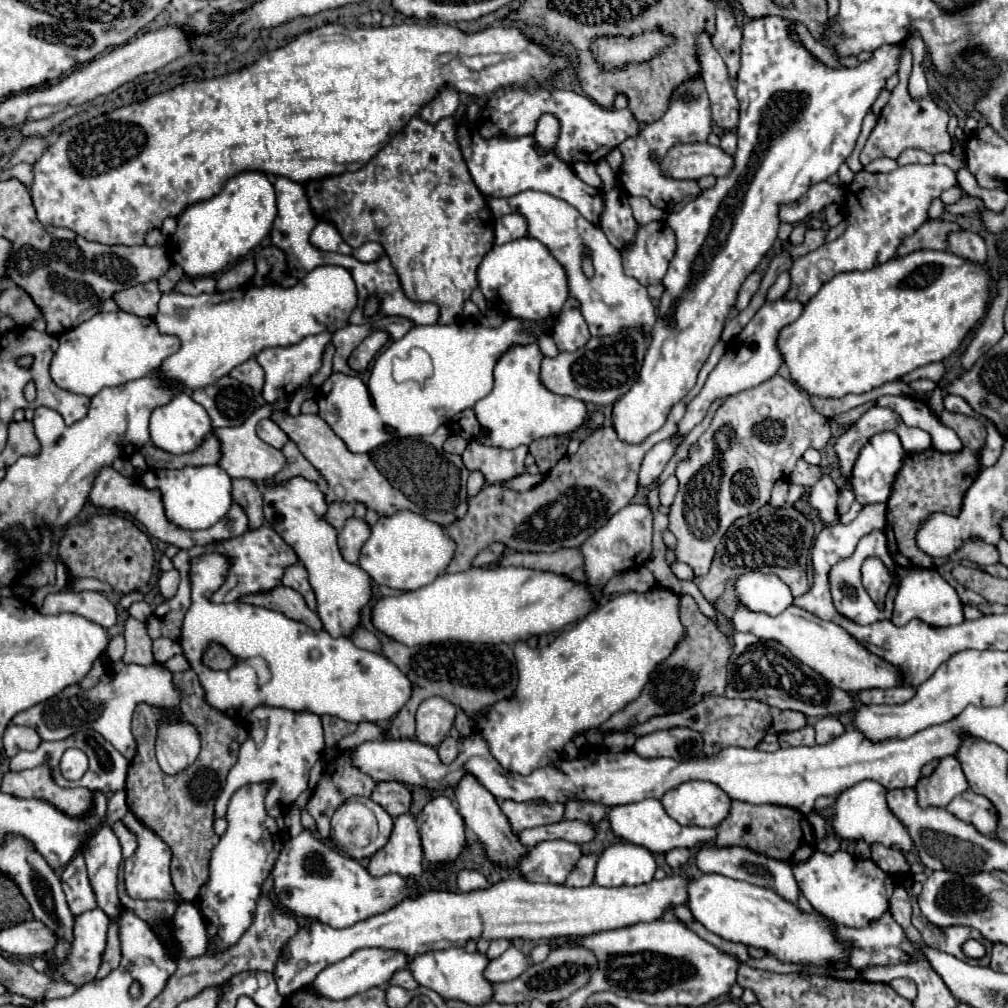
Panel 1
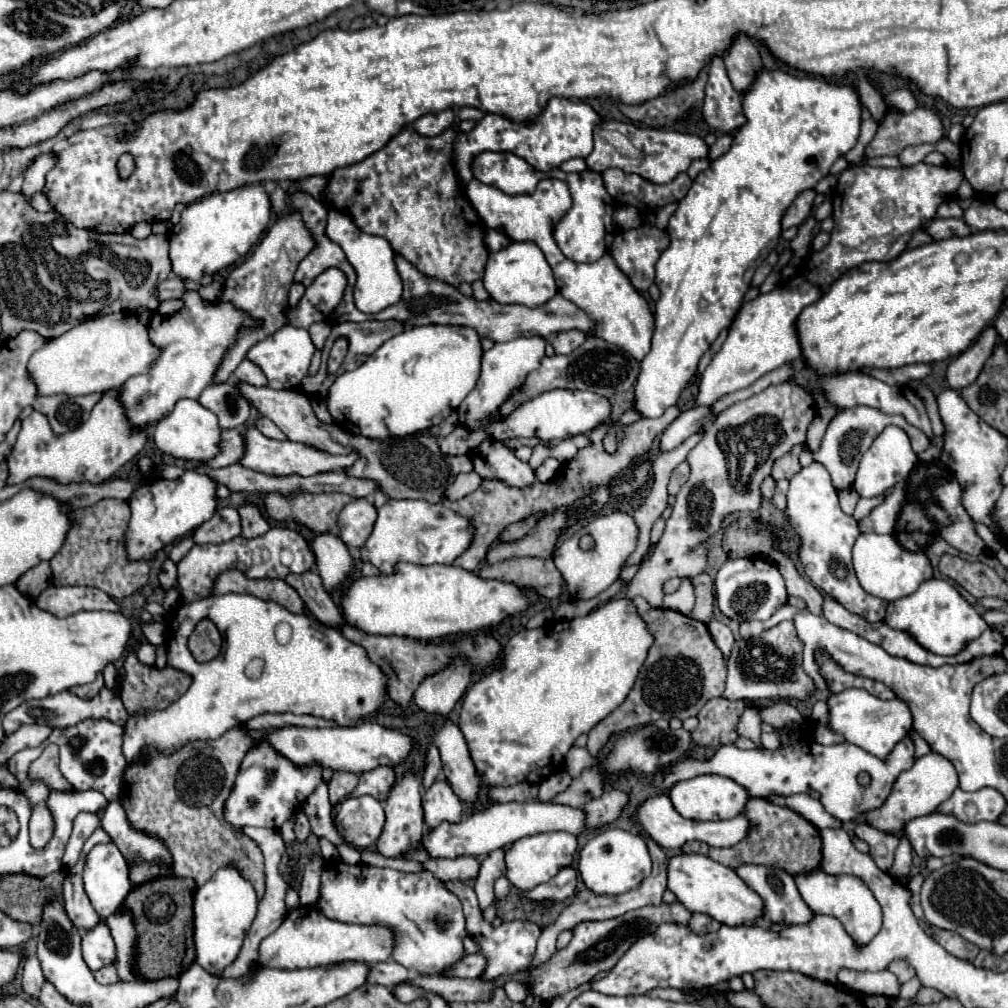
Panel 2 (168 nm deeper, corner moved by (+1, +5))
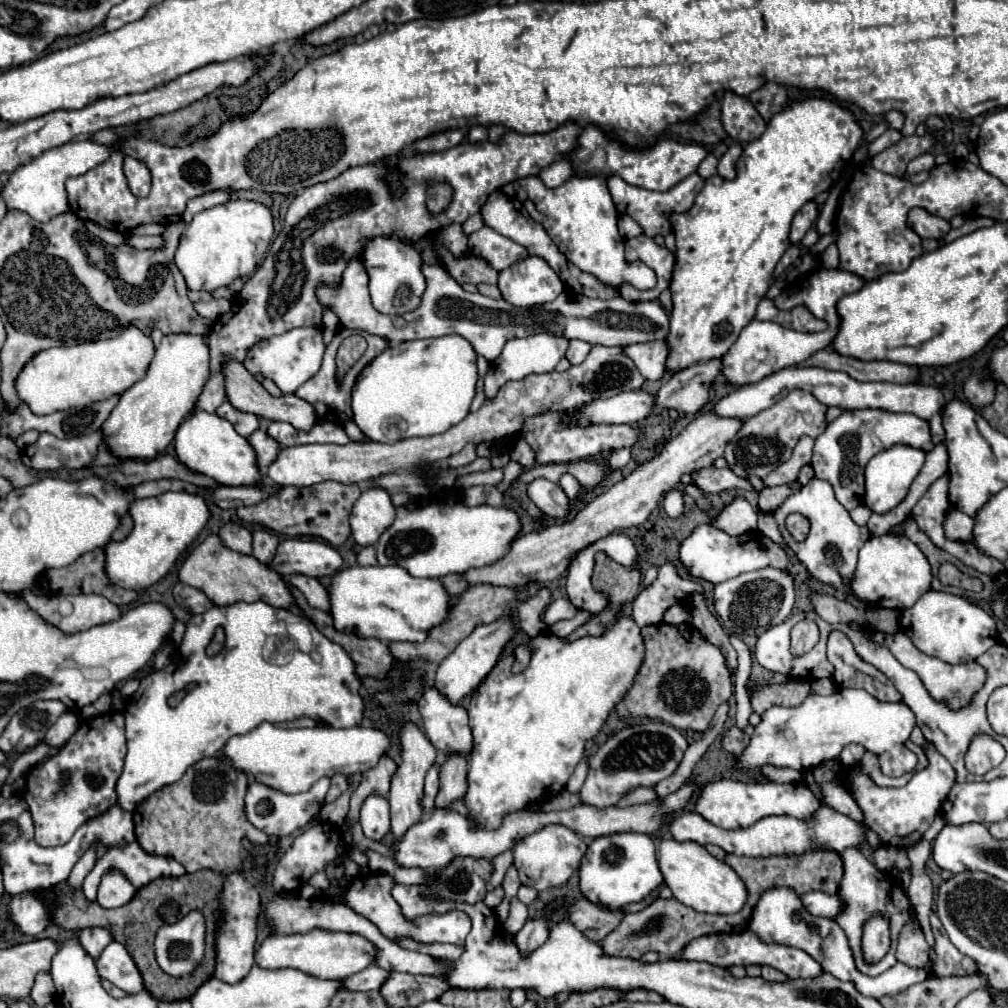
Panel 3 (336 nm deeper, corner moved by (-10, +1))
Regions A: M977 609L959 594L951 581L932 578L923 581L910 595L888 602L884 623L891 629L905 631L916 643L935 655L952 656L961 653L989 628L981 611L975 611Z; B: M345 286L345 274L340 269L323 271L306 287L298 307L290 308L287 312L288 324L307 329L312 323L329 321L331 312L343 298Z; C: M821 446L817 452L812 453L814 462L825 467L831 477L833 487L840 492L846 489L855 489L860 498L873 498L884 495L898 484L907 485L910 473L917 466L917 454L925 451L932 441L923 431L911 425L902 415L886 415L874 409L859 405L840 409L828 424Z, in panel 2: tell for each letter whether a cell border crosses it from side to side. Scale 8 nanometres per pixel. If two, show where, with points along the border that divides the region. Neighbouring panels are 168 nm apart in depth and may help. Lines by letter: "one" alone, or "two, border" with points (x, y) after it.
A: one
B: one
C: two, border (916, 454), (912, 450), (906, 434), (898, 426), (888, 425), (862, 453), (852, 487)

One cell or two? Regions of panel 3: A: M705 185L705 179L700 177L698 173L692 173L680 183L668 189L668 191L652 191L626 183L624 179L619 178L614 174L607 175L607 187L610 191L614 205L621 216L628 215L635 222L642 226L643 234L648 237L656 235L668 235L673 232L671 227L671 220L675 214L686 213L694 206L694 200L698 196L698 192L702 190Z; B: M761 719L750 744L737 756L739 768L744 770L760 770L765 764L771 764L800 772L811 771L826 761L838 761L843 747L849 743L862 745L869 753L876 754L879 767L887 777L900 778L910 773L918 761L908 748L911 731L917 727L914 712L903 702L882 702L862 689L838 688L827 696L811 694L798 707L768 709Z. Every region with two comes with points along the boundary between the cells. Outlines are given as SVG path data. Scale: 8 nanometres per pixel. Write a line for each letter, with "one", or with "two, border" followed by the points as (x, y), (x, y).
A: one
B: one

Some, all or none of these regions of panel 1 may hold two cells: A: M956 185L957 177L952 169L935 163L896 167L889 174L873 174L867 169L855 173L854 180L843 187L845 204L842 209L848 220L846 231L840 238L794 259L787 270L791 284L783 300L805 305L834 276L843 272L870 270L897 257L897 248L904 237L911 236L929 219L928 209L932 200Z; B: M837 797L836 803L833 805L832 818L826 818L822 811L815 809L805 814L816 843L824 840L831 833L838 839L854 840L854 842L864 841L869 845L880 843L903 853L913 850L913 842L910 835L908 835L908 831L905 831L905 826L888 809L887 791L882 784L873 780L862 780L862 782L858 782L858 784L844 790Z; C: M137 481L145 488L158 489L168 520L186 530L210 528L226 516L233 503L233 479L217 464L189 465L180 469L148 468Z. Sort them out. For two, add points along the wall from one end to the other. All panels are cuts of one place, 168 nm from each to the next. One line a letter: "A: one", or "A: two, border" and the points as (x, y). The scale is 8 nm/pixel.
A: one
B: one
C: one

